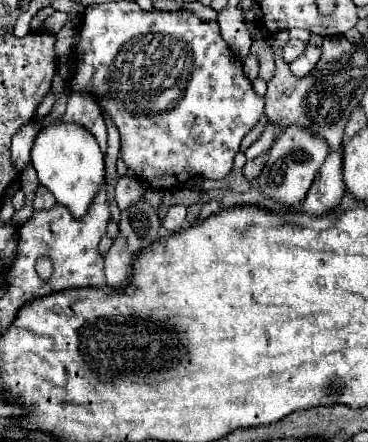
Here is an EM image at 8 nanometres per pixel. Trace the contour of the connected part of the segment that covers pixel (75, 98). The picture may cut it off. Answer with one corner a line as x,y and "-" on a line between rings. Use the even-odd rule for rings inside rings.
70,92
68,96
68,108
62,118
64,122
74,122
84,126
88,132
92,132
100,144
100,150
106,154
106,124
102,118
102,112
98,104
94,102
92,94
88,92

